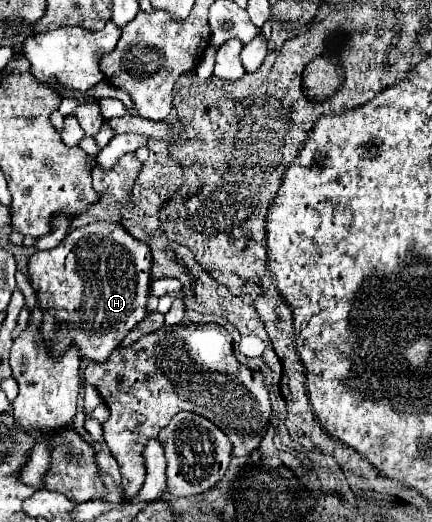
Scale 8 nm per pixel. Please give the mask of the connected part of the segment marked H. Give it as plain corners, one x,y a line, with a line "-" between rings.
99,221
73,229
57,247
49,251
37,251
29,259
29,279
43,311
41,335
47,345
47,353
59,357
75,343
79,357
95,363
105,363
127,337
127,333
133,331
149,313
147,297
151,287
151,251
145,243
131,237
121,223

